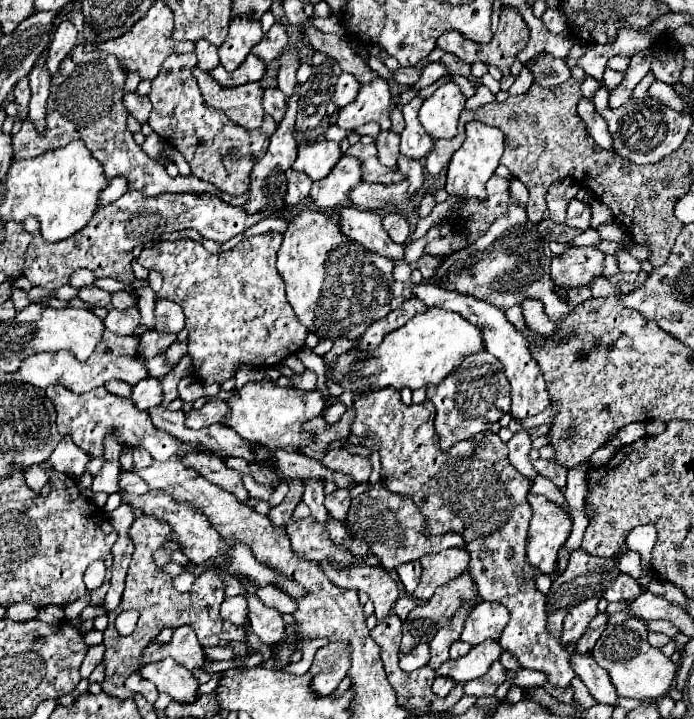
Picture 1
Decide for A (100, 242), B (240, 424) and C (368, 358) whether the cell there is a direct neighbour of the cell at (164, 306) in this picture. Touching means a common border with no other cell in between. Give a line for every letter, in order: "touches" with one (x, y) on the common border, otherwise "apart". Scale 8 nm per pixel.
A: apart
B: apart
C: apart

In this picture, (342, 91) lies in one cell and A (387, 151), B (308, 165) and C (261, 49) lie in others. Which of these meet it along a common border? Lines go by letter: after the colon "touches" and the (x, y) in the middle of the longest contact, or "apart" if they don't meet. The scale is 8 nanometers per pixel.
A: apart
B: apart
C: apart

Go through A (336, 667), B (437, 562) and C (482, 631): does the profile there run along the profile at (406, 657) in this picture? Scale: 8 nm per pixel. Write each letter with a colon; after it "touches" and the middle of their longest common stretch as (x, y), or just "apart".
A: apart
B: apart
C: apart

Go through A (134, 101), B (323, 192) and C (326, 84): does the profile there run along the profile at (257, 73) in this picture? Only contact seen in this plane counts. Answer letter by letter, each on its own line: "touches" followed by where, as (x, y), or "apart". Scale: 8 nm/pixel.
A: apart
B: apart
C: apart

